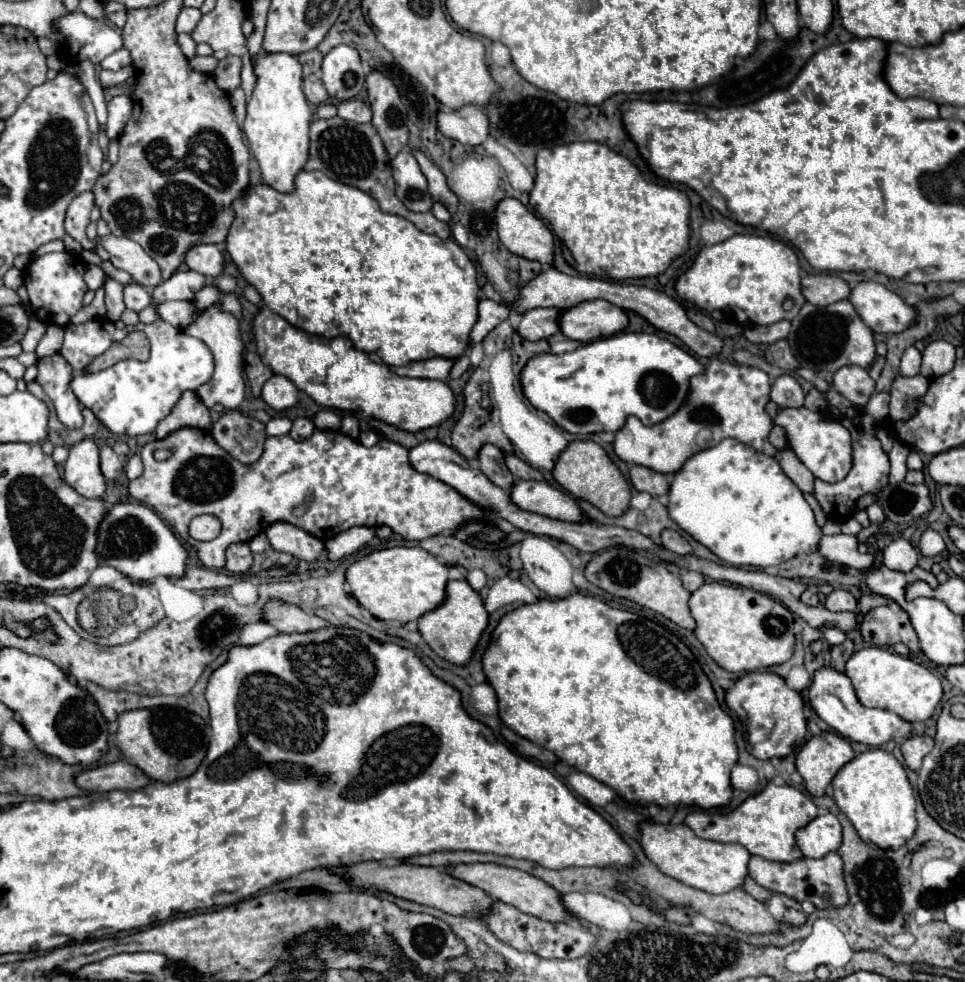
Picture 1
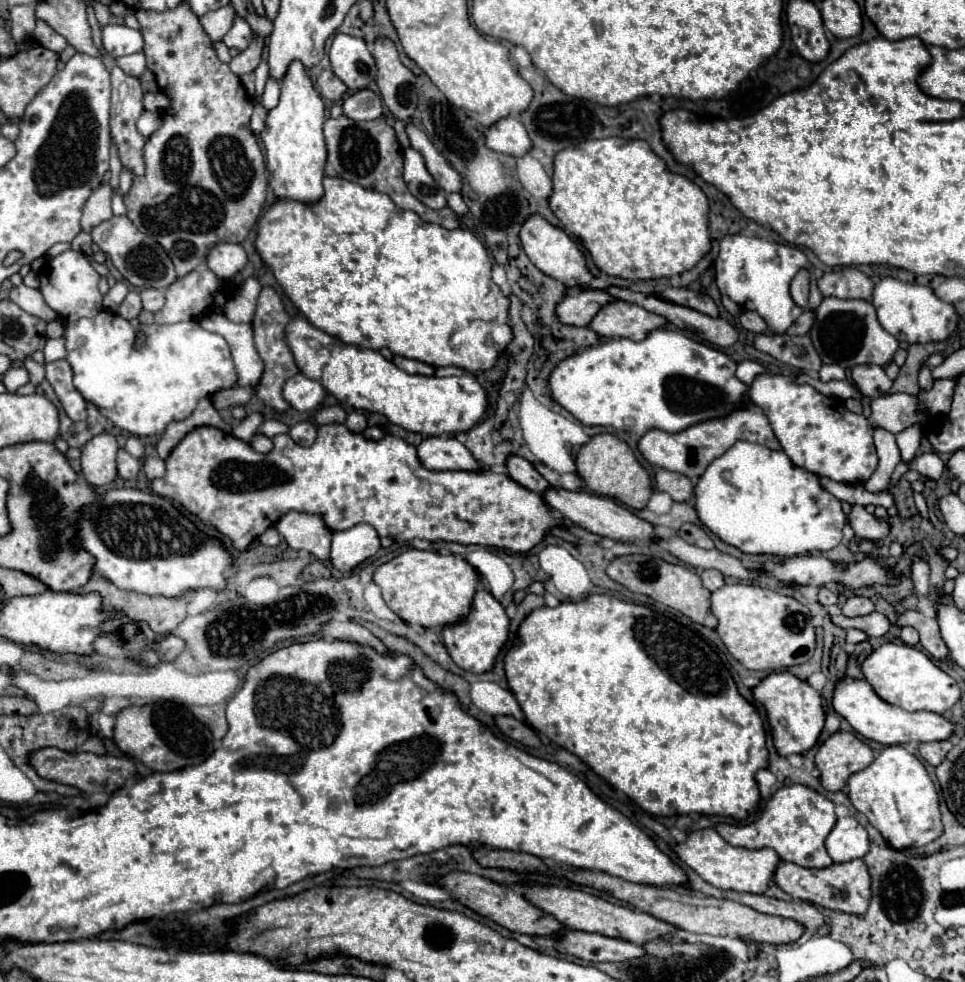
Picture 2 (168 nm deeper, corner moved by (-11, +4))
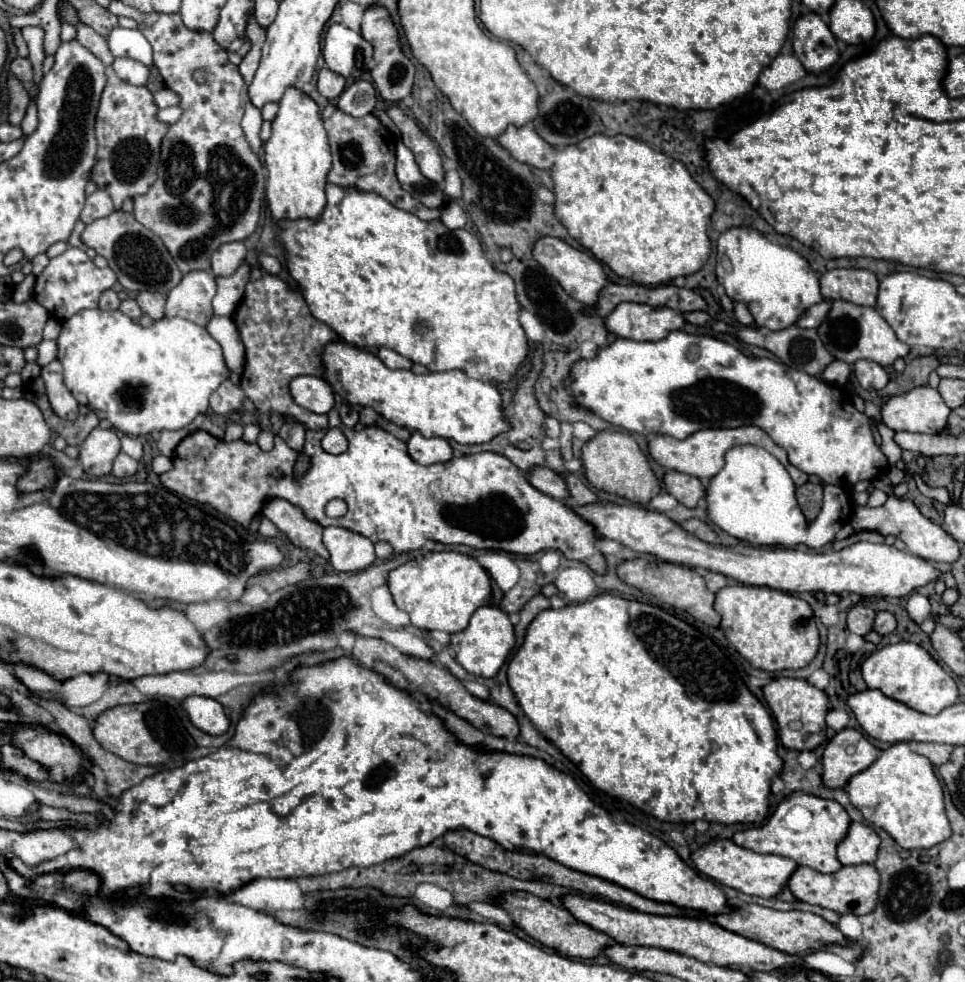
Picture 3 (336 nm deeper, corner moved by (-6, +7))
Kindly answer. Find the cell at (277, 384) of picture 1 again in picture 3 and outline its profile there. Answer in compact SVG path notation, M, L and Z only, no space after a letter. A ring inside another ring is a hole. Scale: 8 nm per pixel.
M302 375L302 377L292 379L290 393L298 405L302 405L304 409L312 413L328 415L328 411L334 407L332 387L320 377Z

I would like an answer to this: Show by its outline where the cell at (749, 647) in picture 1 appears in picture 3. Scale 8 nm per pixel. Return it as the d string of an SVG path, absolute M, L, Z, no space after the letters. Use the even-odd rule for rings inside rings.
M728 585L726 589L720 589L716 593L714 609L722 615L720 629L726 633L728 643L750 661L752 667L762 671L784 671L784 669L800 669L806 667L818 653L820 647L820 635L818 627L814 623L814 615L810 605L784 591L776 591L770 587L752 587L752 585Z

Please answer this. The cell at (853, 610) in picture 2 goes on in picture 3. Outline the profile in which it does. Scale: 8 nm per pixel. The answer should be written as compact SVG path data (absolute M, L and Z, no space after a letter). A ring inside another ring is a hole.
M856 605L856 607L852 607L850 613L848 613L848 619L846 619L846 621L848 621L848 629L850 629L852 633L864 637L864 635L868 635L868 633L872 631L874 617L876 617L876 613L874 613L870 607L866 607L866 605Z

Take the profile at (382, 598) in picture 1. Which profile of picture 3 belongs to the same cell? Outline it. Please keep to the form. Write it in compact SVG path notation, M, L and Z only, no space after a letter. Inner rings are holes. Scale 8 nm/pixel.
M455 550L438 551L420 561L400 565L398 569L390 571L388 587L394 603L406 611L412 625L422 631L464 631L472 613L484 605L490 605L492 597L492 581L488 571L474 557Z

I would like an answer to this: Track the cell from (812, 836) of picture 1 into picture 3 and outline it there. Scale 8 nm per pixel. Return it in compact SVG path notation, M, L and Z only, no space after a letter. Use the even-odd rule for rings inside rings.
M852 823L846 837L838 845L838 859L842 865L874 863L878 857L880 837L868 825Z

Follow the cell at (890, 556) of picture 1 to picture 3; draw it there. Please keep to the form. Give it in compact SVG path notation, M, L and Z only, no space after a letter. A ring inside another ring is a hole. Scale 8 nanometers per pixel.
M912 593L912 595L910 595L910 599L908 599L908 603L906 603L906 611L908 611L910 619L912 619L914 623L918 623L918 625L920 625L924 619L930 619L930 617L932 617L930 601L928 601L928 597L924 597L924 595L920 595L920 593Z

